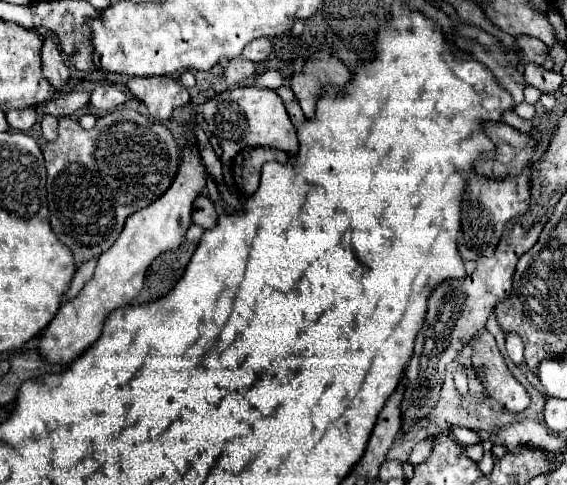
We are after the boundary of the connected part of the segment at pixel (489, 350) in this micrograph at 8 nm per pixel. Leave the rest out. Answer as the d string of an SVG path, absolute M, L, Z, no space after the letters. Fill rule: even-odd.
M483 331L473 341L471 361L477 367L487 395L497 399L503 407L507 407L507 411L523 413L529 407L527 389L511 375L501 351L495 345L495 337L489 331Z

